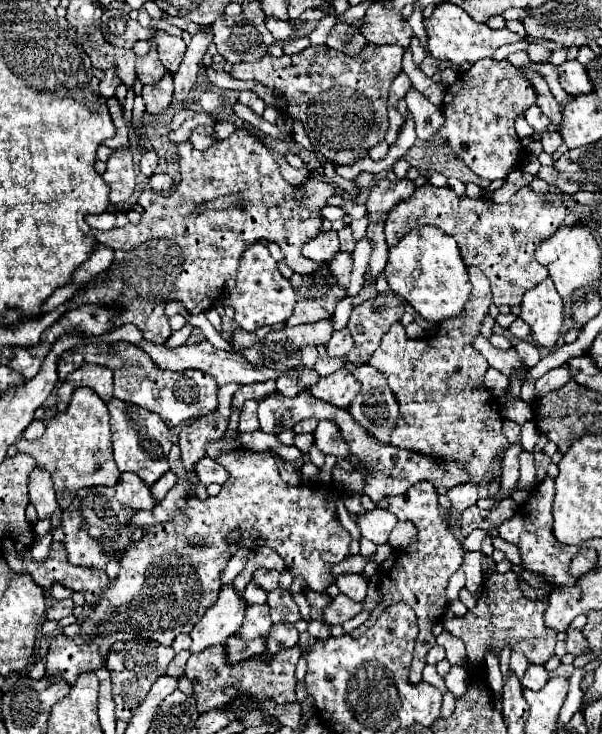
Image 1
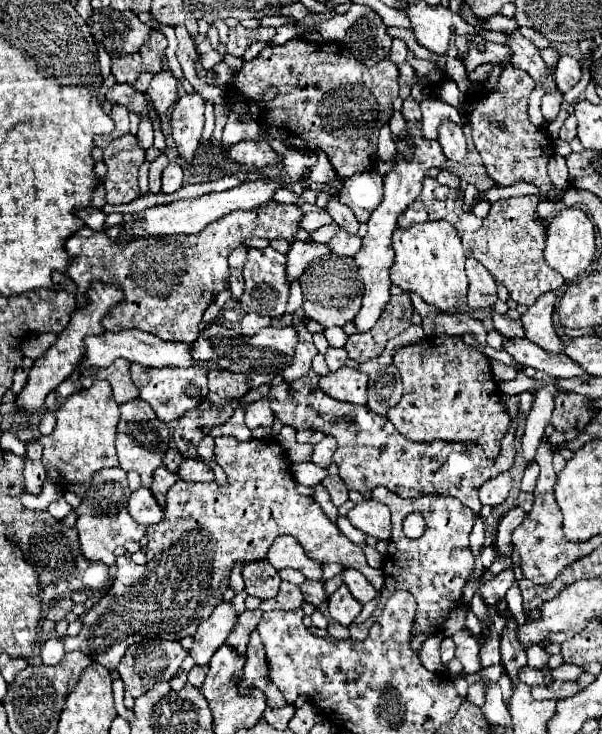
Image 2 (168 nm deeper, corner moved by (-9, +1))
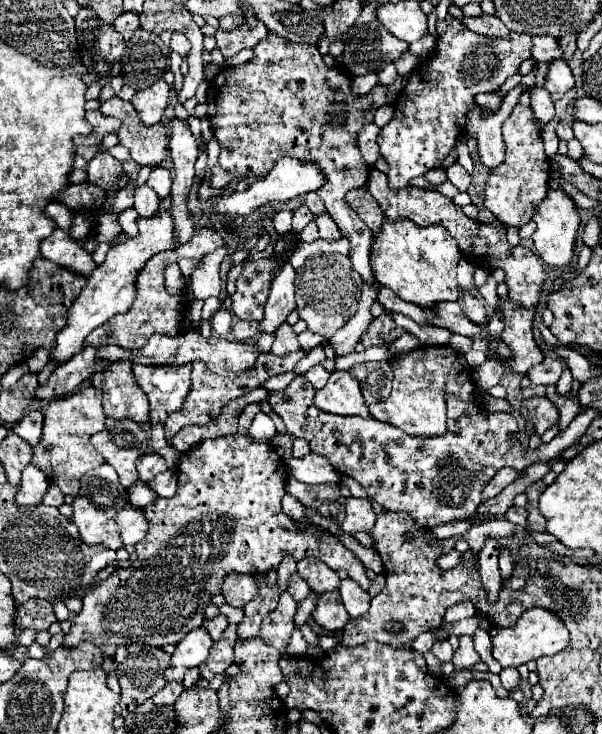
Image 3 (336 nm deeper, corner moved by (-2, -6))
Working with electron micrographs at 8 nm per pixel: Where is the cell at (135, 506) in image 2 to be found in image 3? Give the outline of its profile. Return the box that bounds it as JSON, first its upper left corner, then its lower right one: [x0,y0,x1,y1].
[115,507,147,545]

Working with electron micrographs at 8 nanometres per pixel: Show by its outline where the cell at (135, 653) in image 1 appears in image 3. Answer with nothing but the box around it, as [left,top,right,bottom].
[113,645,169,715]

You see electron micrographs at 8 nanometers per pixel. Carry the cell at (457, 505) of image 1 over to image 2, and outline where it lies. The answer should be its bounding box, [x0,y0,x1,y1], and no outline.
[480,472,512,506]

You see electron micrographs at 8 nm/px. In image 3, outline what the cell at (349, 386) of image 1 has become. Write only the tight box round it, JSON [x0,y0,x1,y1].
[313,371,369,417]

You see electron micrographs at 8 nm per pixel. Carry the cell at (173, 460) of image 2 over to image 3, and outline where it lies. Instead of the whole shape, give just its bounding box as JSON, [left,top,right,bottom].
[137,453,167,483]

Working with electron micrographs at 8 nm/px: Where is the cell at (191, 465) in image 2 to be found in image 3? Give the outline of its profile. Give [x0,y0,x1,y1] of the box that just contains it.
[149,471,177,497]

